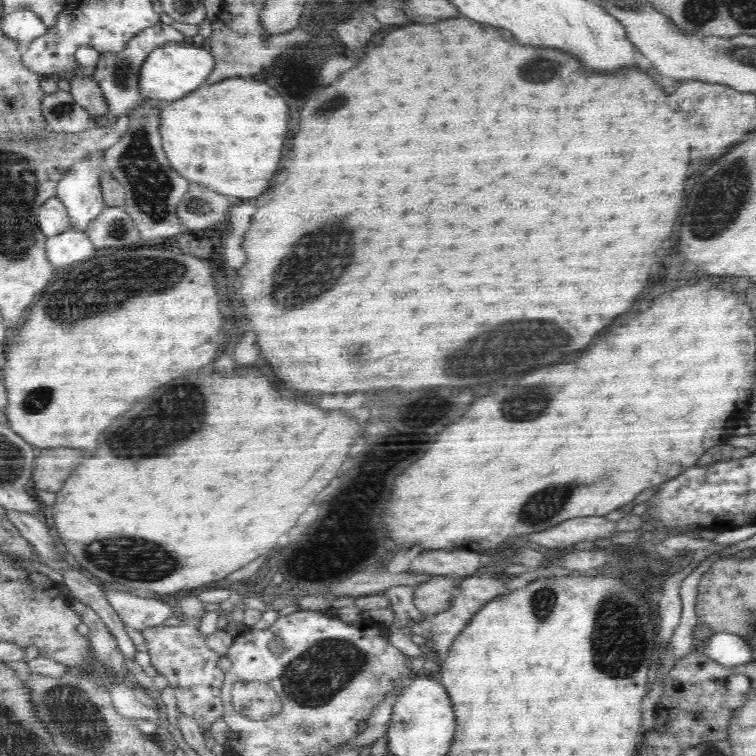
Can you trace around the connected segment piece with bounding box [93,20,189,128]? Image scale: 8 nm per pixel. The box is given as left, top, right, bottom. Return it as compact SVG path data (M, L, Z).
M158 21L156 24L145 28L138 34L135 34L126 44L125 47L117 53L106 51L100 54L93 79L98 83L100 90L103 92L105 103L108 105L107 113L100 117L101 127L104 128L110 124L114 124L122 114L128 112L128 108L132 108L138 100L143 100L138 89L138 78L140 78L140 68L144 64L148 54L160 46L164 46L167 42L189 41L182 32L173 28L172 25Z

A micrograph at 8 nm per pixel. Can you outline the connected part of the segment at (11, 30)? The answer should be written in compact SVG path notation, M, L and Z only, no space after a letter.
M18 9L5 14L1 27L4 35L18 42L18 45L20 42L27 45L47 31L43 20L30 9Z

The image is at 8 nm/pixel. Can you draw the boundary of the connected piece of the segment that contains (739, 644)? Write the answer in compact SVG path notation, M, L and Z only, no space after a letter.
M718 632L705 641L702 654L724 666L740 666L753 661L753 651L744 638L728 632Z

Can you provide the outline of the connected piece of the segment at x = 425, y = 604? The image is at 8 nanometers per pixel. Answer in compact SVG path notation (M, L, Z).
M435 576L414 587L414 605L423 613L433 616L448 610L452 598L460 594L457 580L448 576Z

